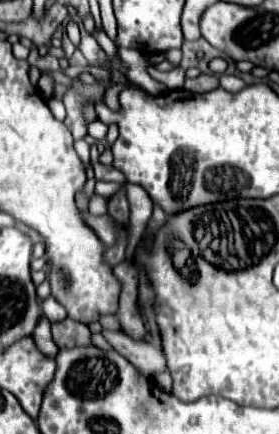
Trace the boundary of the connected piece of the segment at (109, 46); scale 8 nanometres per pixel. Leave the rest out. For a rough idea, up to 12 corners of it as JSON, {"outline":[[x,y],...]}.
{"outline":[[98,30],[94,38],[100,48],[108,54],[108,58],[118,56],[116,44]]}

